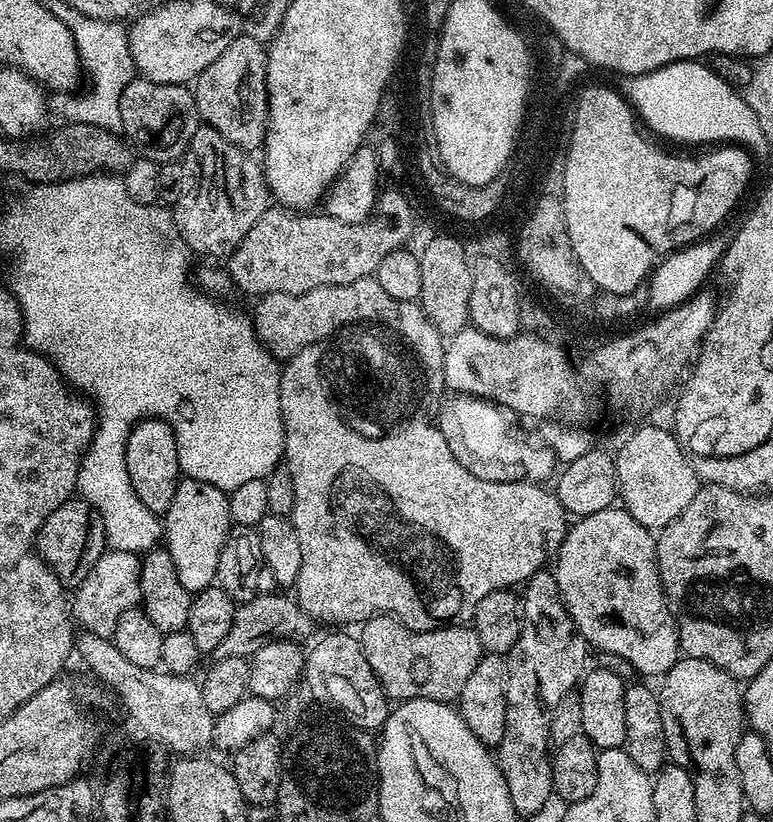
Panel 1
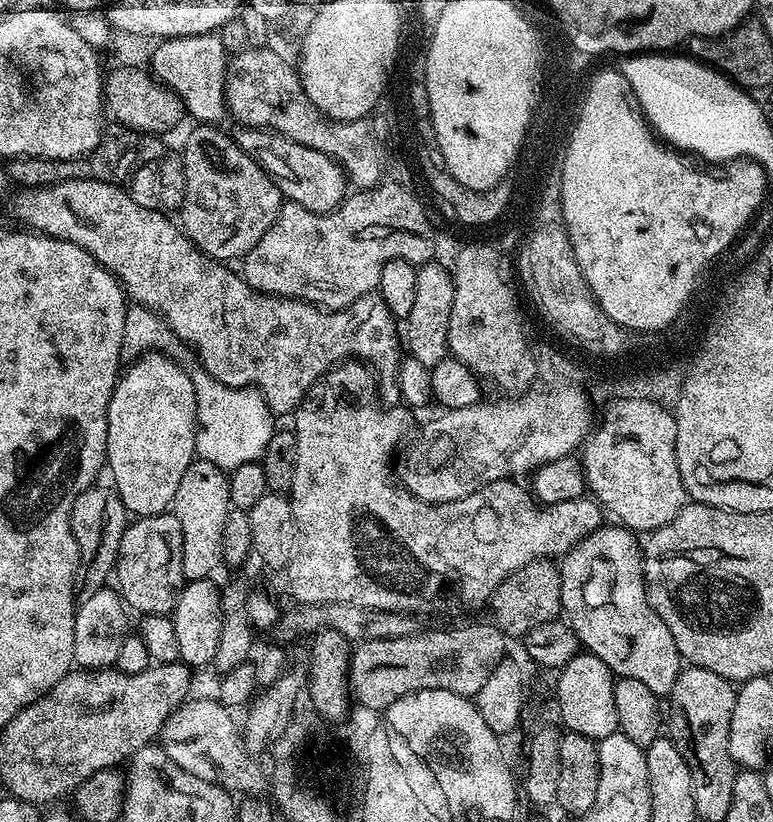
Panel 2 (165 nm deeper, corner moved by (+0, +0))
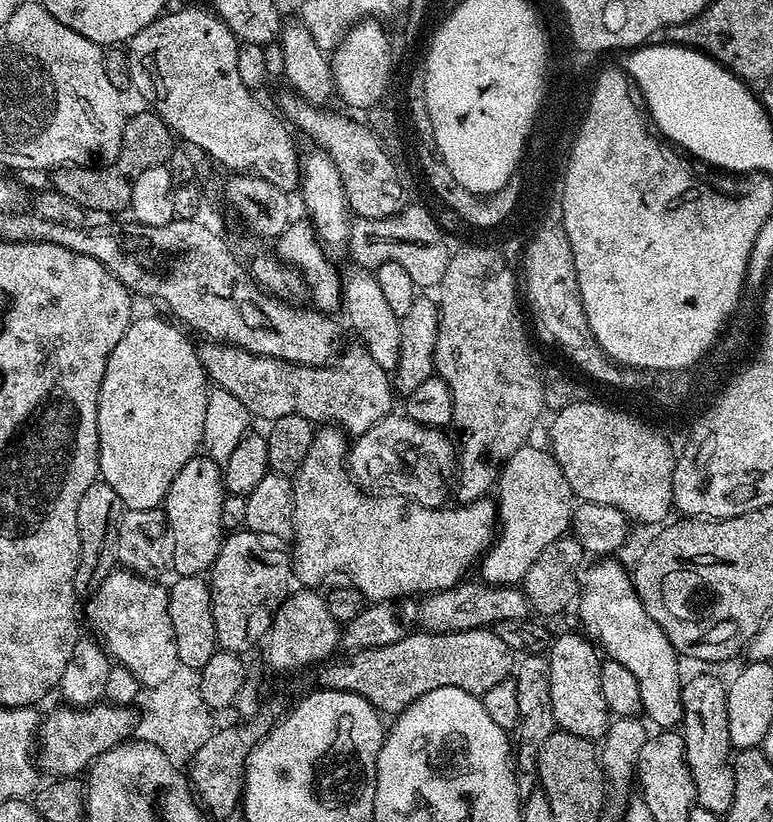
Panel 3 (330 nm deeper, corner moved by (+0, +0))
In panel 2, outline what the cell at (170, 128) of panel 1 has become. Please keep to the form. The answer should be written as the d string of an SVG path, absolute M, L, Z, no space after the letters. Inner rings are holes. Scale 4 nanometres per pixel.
M122 66L108 70L104 80L104 97L107 111L126 127L141 135L165 135L182 118L185 119L184 104L175 91L156 80L147 69Z

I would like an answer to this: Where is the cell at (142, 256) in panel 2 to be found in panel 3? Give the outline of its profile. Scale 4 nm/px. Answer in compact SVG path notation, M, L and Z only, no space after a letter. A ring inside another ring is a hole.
M204 342L198 351L209 381L216 388L234 394L234 398L238 398L253 417L261 416L264 422L271 422L298 414L313 422L321 420L321 425L335 426L355 438L370 430L370 426L382 422L382 418L393 411L394 397L394 384L389 373L374 362L366 349L355 347L349 352L341 351L335 362L322 368L256 356L245 348L235 348L233 344Z

